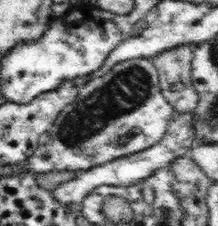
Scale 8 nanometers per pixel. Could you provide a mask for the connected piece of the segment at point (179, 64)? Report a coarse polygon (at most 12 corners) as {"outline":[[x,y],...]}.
{"outline":[[195,45],[152,56],[164,99],[176,115],[198,108],[192,84]]}

